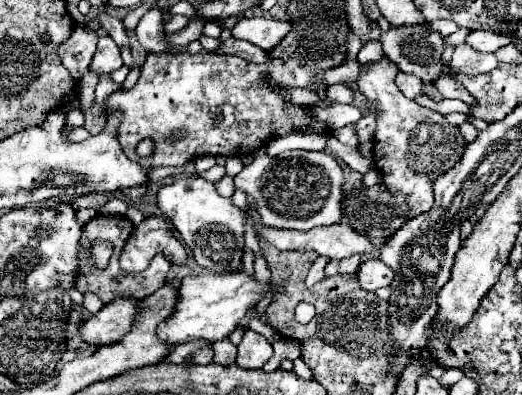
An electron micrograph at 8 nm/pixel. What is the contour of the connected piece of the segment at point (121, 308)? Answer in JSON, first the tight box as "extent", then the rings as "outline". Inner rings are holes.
{"extent":[79,300,137,346],"outline":[[[113,300],[105,304],[95,316],[85,320],[79,328],[81,338],[91,346],[107,346],[115,344],[131,330],[133,314],[137,312],[137,300]]]}

